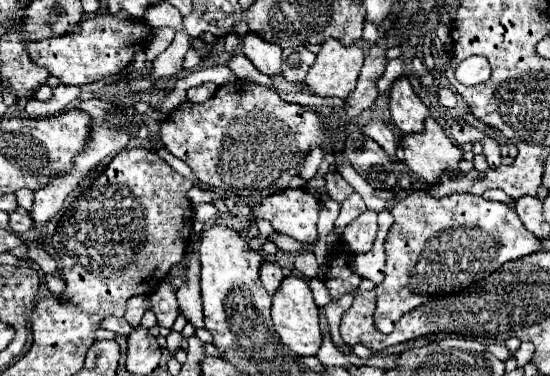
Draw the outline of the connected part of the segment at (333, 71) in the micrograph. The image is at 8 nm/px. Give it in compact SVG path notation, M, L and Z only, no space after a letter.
M328 38L316 54L316 62L308 70L304 82L318 96L348 98L352 88L356 88L362 64L362 48L342 46L338 40Z

